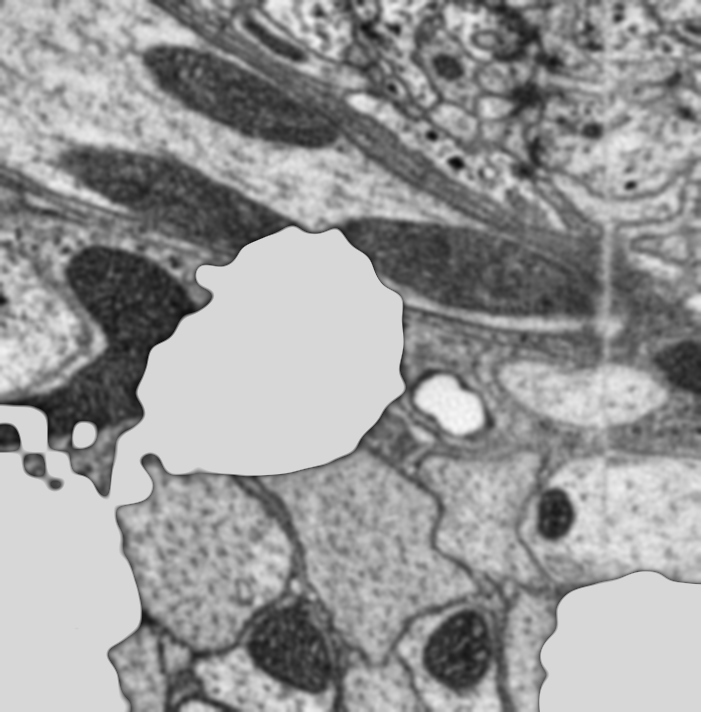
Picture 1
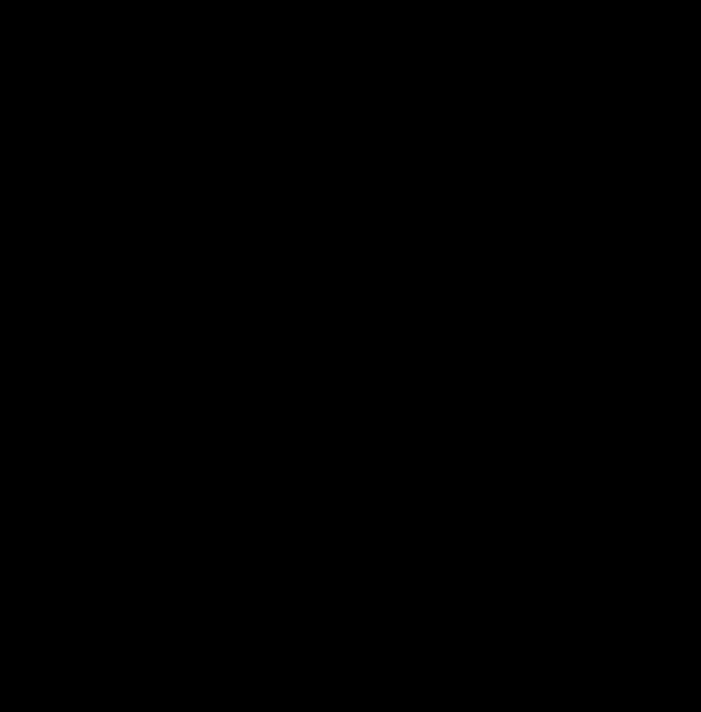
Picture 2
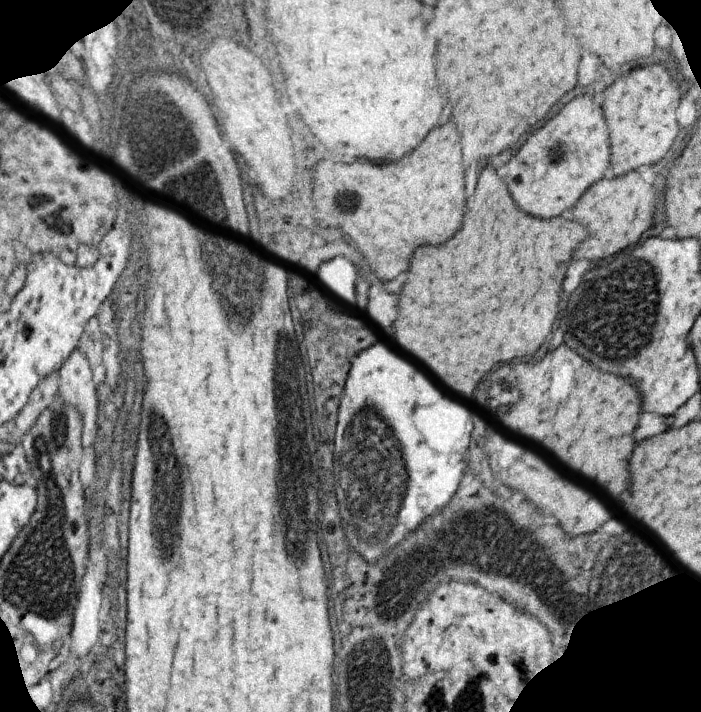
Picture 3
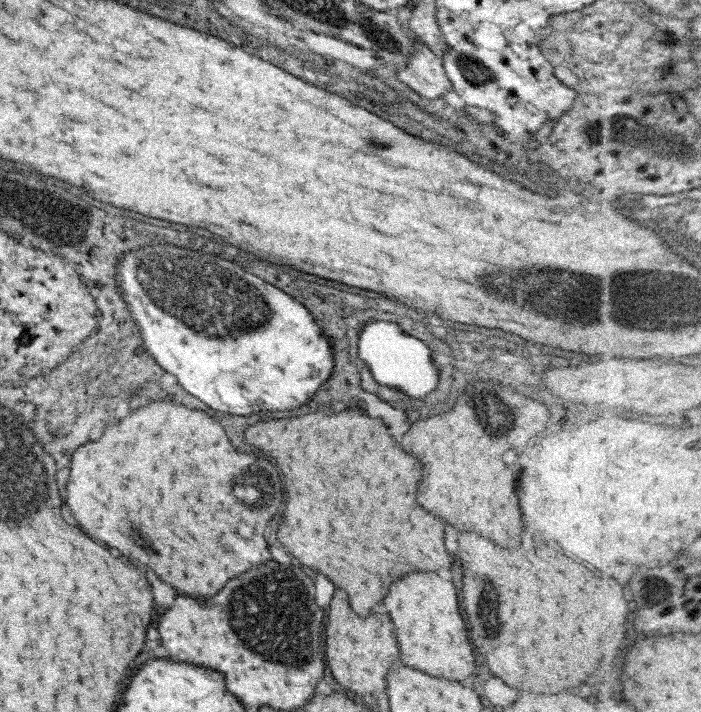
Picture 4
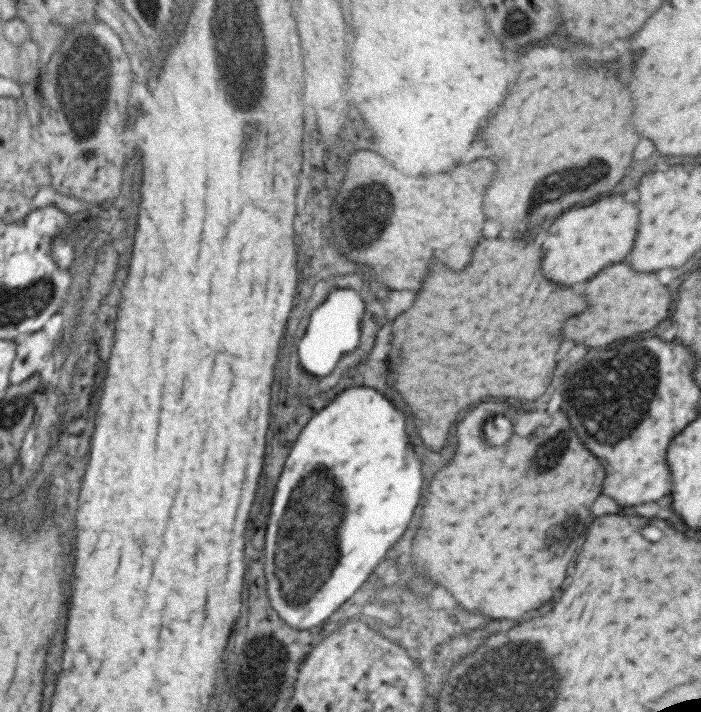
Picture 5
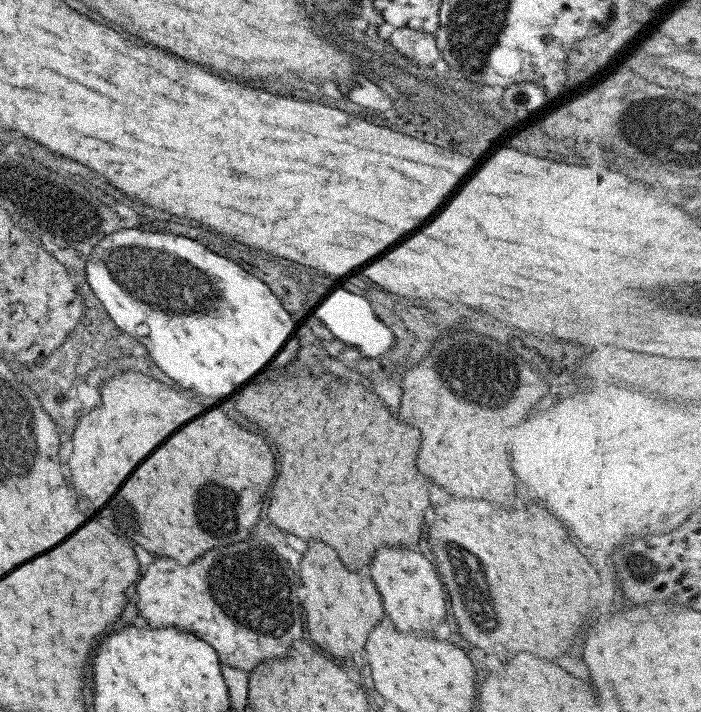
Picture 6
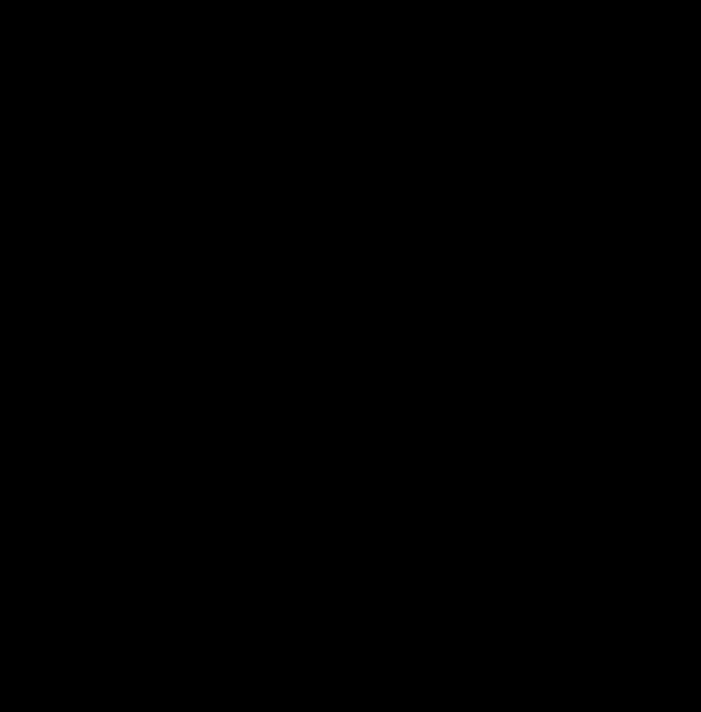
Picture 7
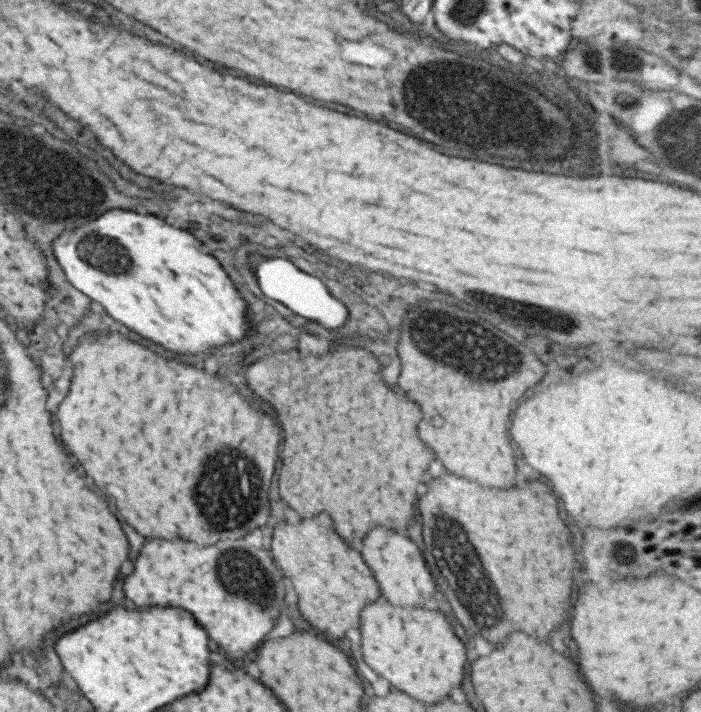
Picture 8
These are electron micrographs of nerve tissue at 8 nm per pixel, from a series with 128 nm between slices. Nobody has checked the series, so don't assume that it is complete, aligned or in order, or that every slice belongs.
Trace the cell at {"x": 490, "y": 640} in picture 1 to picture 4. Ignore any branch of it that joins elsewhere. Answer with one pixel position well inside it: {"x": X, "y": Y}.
{"x": 430, "y": 635}

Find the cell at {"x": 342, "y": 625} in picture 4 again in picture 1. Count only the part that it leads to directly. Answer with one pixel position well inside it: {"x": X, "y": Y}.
{"x": 380, "y": 699}

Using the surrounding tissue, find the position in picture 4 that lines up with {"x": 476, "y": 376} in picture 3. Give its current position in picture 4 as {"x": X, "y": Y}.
{"x": 287, "y": 477}

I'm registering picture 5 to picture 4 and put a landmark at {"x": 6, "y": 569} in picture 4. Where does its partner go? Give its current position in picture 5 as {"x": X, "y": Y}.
{"x": 622, "y": 657}

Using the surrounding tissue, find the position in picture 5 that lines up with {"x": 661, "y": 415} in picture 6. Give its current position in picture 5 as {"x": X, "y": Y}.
{"x": 358, "y": 34}

